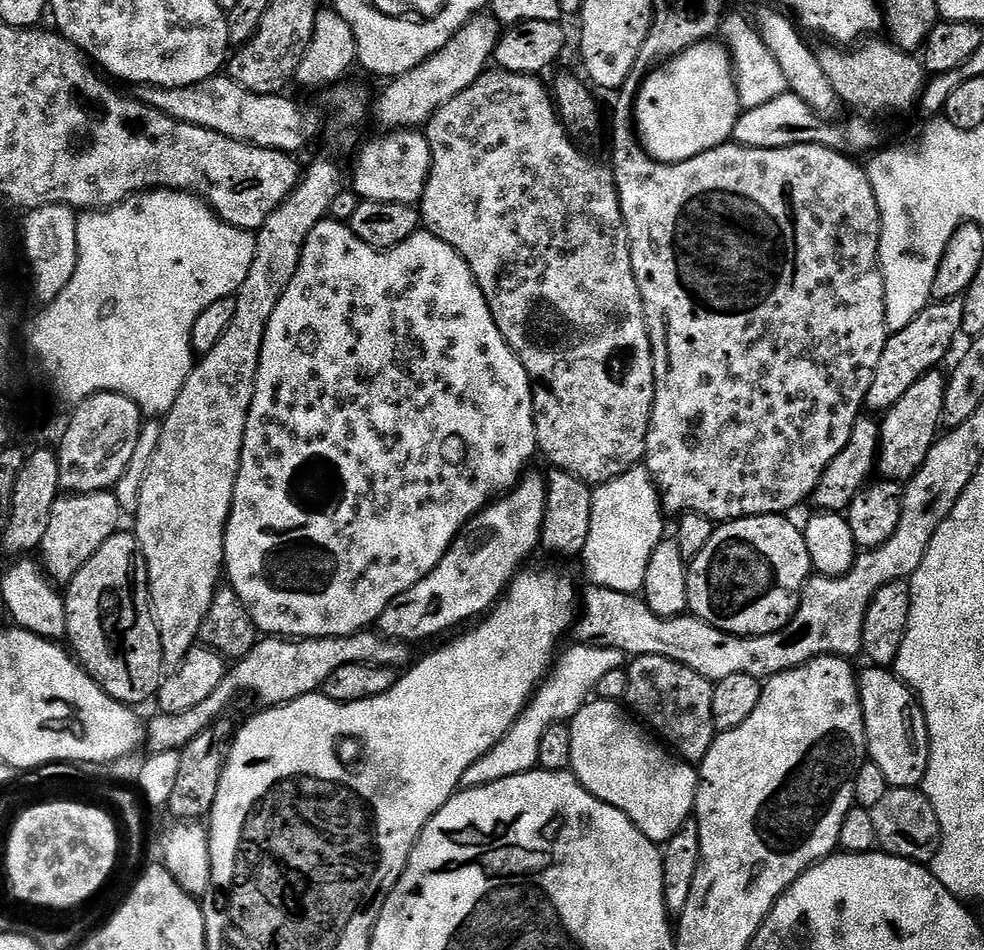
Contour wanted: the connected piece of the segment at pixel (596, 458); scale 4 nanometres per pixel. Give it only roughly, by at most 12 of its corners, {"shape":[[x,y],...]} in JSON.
{"shape":[[545,81],[429,117],[418,211],[533,382],[537,449],[644,460],[651,351],[607,163]]}

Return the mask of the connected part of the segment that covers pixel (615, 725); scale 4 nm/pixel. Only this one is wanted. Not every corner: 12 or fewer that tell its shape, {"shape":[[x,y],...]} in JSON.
{"shape":[[615,700],[570,720],[570,771],[663,846],[700,777]]}

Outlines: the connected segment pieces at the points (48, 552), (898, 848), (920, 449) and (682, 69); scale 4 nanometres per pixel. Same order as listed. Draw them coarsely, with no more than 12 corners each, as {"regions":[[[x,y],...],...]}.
{"regions":[[[115,491],[61,495],[38,549],[67,586],[118,531]],[[889,787],[870,809],[879,851],[927,865],[940,848],[920,788]],[[927,372],[880,420],[878,472],[907,482],[938,439],[946,376]],[[720,42],[644,77],[634,128],[662,164],[732,140],[742,111]]]}

